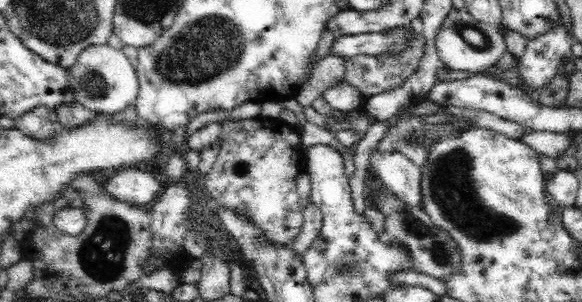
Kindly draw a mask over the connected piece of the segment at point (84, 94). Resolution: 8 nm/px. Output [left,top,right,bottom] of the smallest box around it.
[65,43,139,114]

